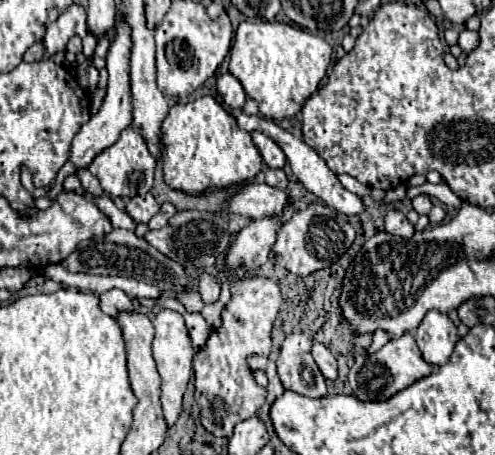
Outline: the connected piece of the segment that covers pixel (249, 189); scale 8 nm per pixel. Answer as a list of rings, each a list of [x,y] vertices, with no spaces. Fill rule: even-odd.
[[[248,184],[226,204],[226,214],[242,214],[248,218],[266,218],[282,214],[290,202],[286,190],[272,188],[268,184]]]

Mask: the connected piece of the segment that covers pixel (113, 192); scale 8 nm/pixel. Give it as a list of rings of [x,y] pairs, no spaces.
[[[128,126],[120,138],[104,148],[88,166],[88,170],[100,180],[104,194],[108,196],[120,196],[120,198],[130,198],[142,192],[148,192],[152,188],[152,180],[154,180],[154,168],[156,168],[156,160],[154,156],[148,152],[148,146],[144,142],[144,138],[136,132],[136,128]]]

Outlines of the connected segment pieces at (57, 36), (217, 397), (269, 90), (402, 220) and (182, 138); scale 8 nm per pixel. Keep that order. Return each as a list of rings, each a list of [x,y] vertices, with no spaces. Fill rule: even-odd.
[[[72,4],[44,34],[44,50],[48,52],[48,56],[54,56],[58,52],[66,50],[66,44],[72,36],[86,36],[88,24],[86,24],[86,10],[78,4]]]
[[[264,276],[240,278],[232,284],[232,300],[222,310],[222,326],[216,328],[206,348],[194,356],[194,374],[196,374],[196,402],[200,406],[202,426],[214,436],[230,438],[234,426],[242,420],[256,416],[260,406],[266,400],[266,388],[254,382],[252,370],[246,364],[246,358],[252,354],[268,356],[272,348],[272,324],[282,304],[280,288],[274,280]]]
[[[264,18],[248,19],[240,22],[230,48],[230,74],[222,74],[216,88],[232,108],[242,108],[247,99],[256,100],[262,116],[282,122],[284,118],[294,118],[302,110],[304,102],[318,90],[330,60],[332,46],[324,38],[306,32],[296,24],[290,26]]]
[[[390,210],[386,214],[386,232],[394,234],[394,236],[402,236],[402,238],[412,238],[414,226],[400,210]]]
[[[202,96],[188,104],[174,104],[162,122],[162,144],[166,184],[190,196],[240,184],[262,170],[262,156],[250,134],[240,130],[236,120],[212,96]]]

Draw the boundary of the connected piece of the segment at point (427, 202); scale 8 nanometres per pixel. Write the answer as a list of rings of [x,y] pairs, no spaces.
[[[422,194],[422,196],[416,196],[416,198],[412,200],[412,206],[414,206],[414,210],[416,210],[418,214],[428,214],[428,212],[432,210],[432,200],[430,200],[430,196]]]

